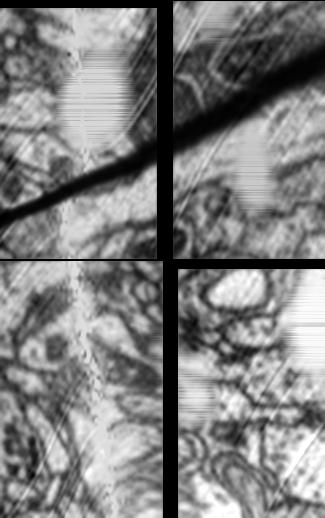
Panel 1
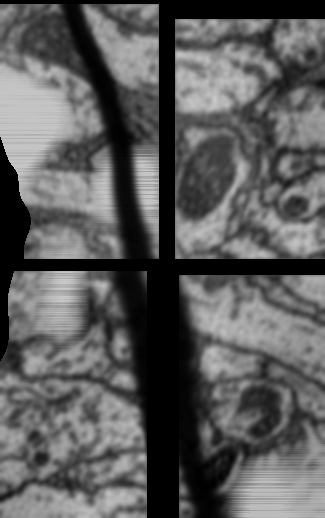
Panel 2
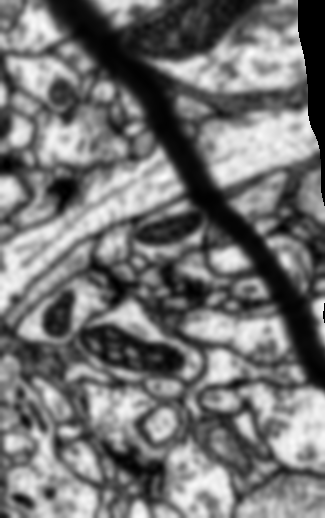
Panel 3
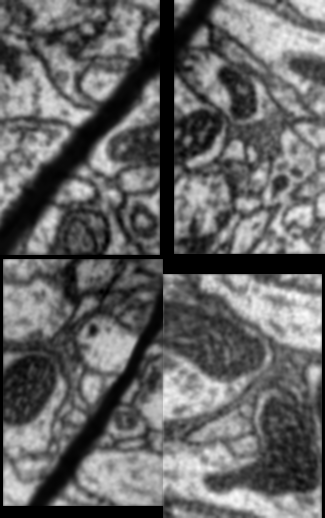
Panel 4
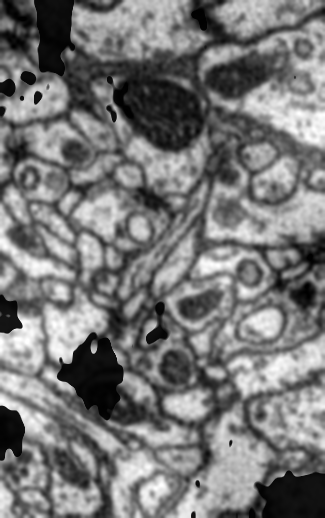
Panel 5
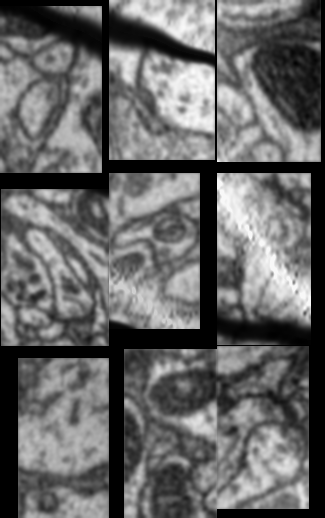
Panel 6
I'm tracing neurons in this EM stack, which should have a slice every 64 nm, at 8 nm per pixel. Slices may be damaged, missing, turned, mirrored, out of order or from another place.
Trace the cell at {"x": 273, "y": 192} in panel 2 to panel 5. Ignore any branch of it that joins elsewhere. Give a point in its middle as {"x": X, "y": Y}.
{"x": 129, "y": 175}

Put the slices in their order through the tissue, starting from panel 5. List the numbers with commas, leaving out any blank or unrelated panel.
5, 6, 1, 3, 4, 2

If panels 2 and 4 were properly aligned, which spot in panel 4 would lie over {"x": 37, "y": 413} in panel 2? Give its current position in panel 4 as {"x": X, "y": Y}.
{"x": 13, "y": 153}

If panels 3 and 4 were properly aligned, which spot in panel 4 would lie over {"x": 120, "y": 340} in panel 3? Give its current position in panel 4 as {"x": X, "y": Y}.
{"x": 193, "y": 124}

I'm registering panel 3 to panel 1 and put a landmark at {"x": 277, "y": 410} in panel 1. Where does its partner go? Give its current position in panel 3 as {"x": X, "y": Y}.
{"x": 280, "y": 369}

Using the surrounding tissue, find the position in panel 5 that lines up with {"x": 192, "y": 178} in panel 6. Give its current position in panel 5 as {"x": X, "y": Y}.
{"x": 278, "y": 228}

